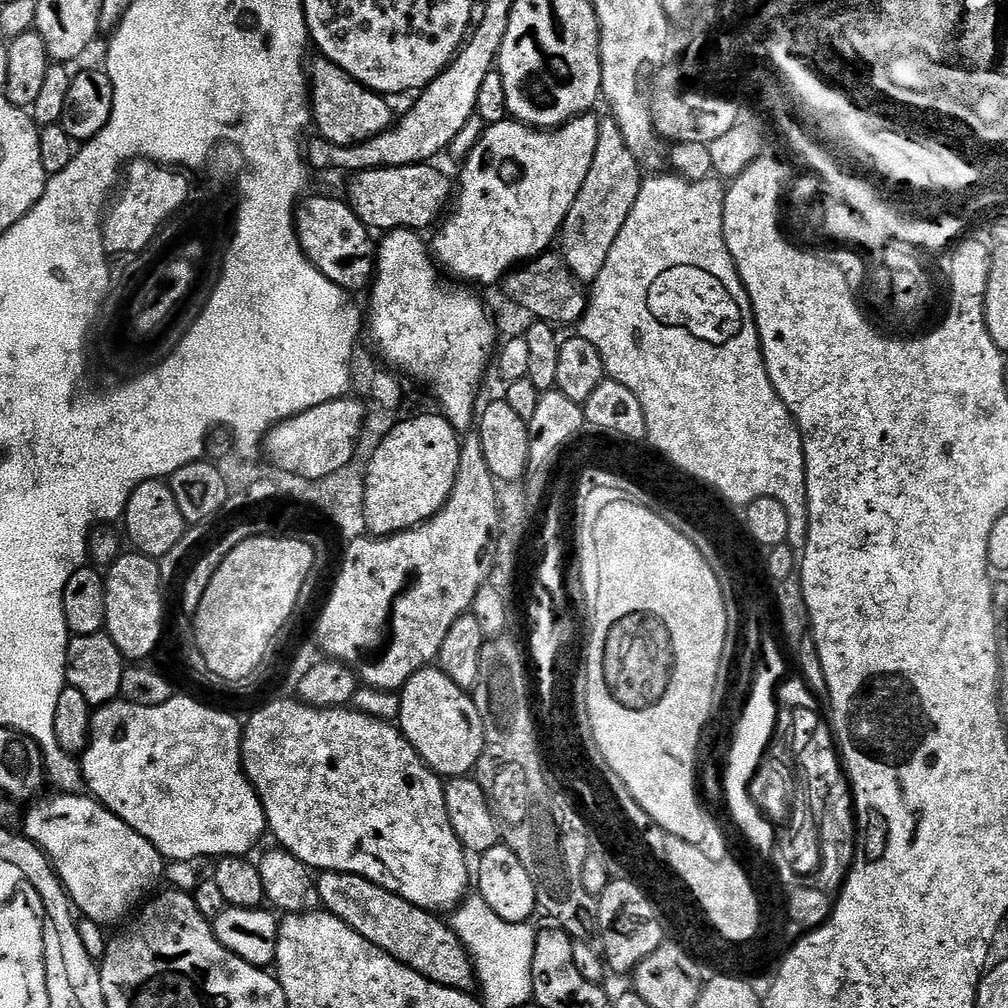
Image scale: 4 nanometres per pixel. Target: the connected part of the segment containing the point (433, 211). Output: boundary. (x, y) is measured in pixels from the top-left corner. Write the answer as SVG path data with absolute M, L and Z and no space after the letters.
M425 162L407 164L404 168L372 168L369 172L355 173L349 179L352 181L348 184L346 203L370 230L377 230L376 228L425 230L424 228L428 227L431 229L441 219L445 211L444 203L448 199L449 203L454 196L453 181L451 184L438 169L432 167L436 166Z

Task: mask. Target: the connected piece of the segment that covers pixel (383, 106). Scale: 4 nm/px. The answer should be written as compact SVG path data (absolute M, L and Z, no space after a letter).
M323 58L311 61L306 75L310 81L310 107L312 110L312 124L319 135L331 144L350 146L360 144L385 132L392 127L394 115L385 97L379 92L372 92L353 76L346 74L346 70L339 68L334 62Z

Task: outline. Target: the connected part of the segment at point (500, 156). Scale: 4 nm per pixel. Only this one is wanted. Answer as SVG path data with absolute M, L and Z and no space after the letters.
M585 114L583 116L575 116L567 124L561 124L559 128L553 128L551 130L533 128L511 118L505 118L505 120L497 124L487 125L484 131L480 133L480 141L472 147L472 153L463 161L464 169L460 172L458 195L454 200L456 209L452 213L449 211L443 217L442 223L435 229L435 232L437 231L436 237L430 240L430 248L434 253L435 263L443 271L445 268L446 271L453 272L460 279L457 281L467 282L469 285L477 286L476 284L496 284L499 280L501 283L507 277L508 273L513 271L521 262L531 262L537 256L549 251L553 247L554 241L560 235L560 229L564 226L566 214L570 214L570 206L574 206L574 198L578 198L578 190L582 190L582 182L586 182L586 174L590 174L590 162L594 162L595 150L598 149L599 144L600 123L601 121L597 117L594 118L592 114Z

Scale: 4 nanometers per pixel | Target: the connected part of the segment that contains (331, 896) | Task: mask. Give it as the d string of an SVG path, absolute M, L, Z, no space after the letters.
M320 872L316 885L323 911L346 922L350 930L362 934L362 938L366 938L371 944L378 946L386 954L390 954L399 964L405 964L410 970L422 974L426 979L459 992L471 993L477 987L476 967L472 965L471 956L451 927L445 921L444 924L440 921L443 919L439 915L428 912L425 908L414 906L406 902L406 898L354 874Z

